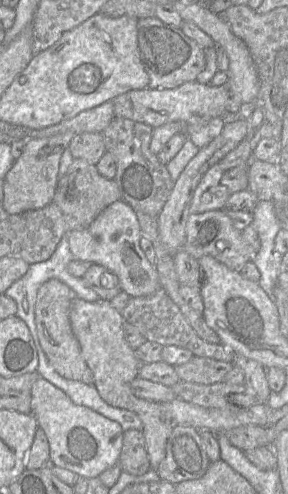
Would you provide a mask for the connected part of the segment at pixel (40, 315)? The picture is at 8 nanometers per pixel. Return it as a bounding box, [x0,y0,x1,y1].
[35,279,93,385]

